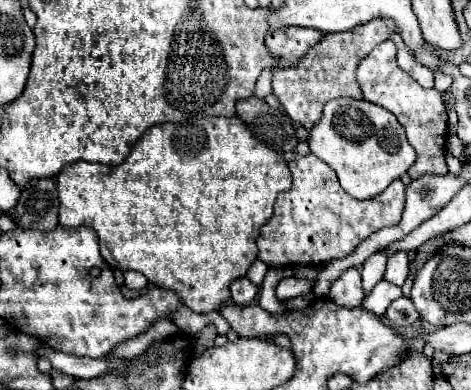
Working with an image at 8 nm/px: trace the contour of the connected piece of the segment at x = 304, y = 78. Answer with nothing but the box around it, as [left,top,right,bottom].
[273,20,395,130]

